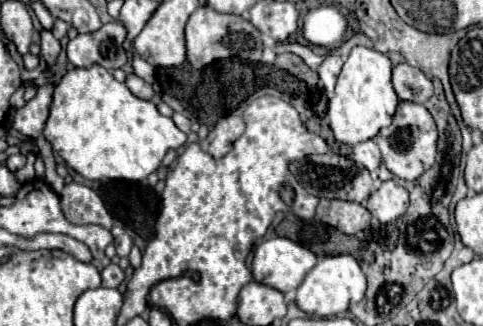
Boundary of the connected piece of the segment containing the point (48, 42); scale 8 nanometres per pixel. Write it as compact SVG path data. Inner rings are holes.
M41 28L41 42L39 42L39 46L41 46L41 56L47 60L49 66L53 66L55 60L57 60L57 56L59 56L61 46L59 46L59 40L53 38L51 30Z

